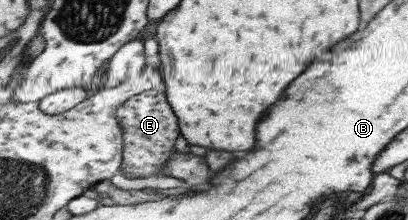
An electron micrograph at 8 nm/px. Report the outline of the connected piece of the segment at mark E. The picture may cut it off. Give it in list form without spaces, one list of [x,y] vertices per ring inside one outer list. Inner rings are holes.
[[[164,87],[142,92],[123,104],[117,112],[124,136],[123,164],[120,174],[128,179],[146,178],[162,172],[174,160],[176,140],[181,135],[178,113],[170,106]]]

